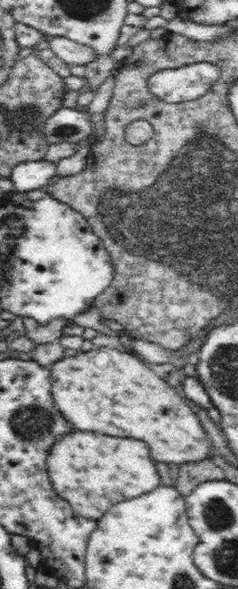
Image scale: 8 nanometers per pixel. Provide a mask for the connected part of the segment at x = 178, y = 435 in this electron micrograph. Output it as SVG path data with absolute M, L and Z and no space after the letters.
M101 346L63 356L47 368L51 371L51 396L54 405L63 416L68 416L66 421L74 428L78 430L104 428L106 434L112 436L128 436L128 438L144 440L148 448L152 448L150 452L154 462L174 462L174 465L180 465L180 462L202 460L208 454L210 446L206 440L205 430L200 426L199 416L192 414L193 410L186 406L185 397L178 394L178 390L174 390L165 378L157 376L150 369L150 364L134 353Z

